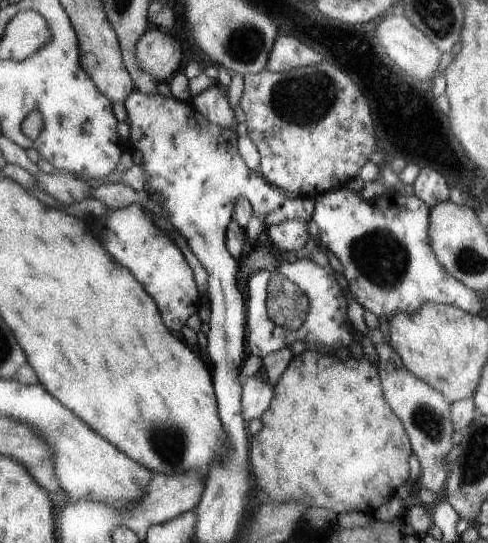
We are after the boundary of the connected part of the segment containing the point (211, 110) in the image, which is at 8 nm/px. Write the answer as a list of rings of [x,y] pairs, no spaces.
[[[218,83],[195,96],[192,105],[210,121],[222,127],[230,127],[236,119],[226,91]]]

